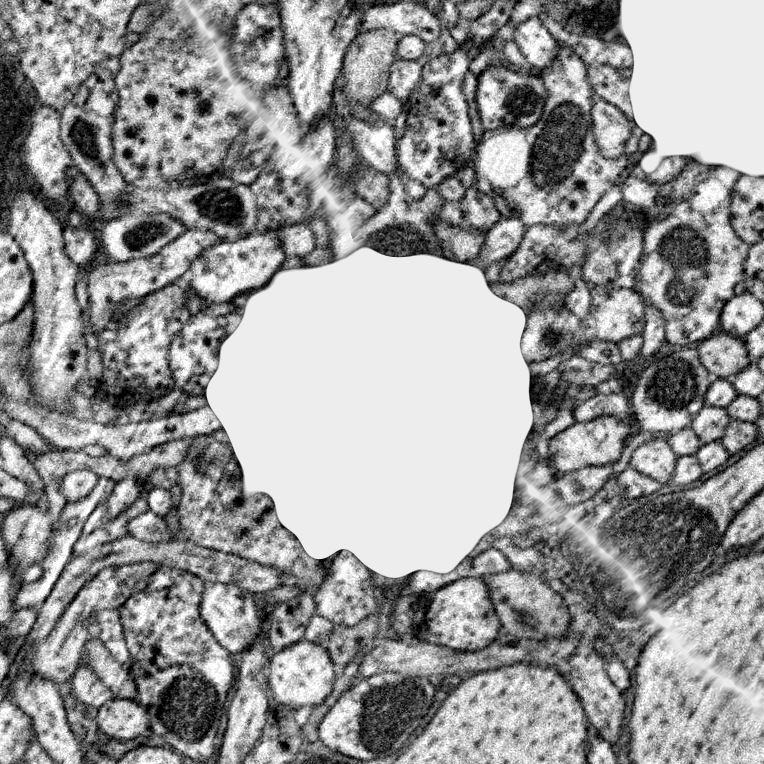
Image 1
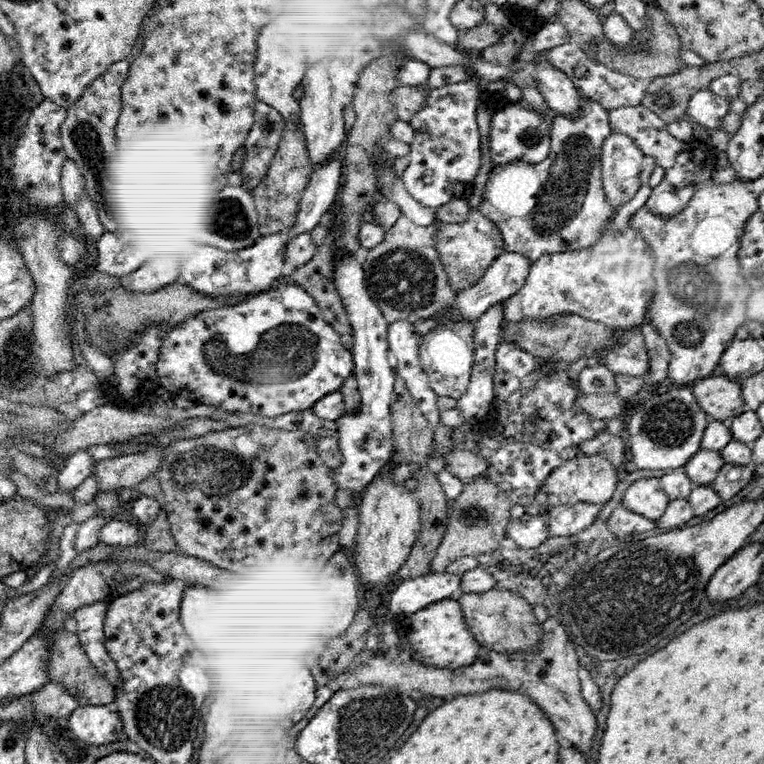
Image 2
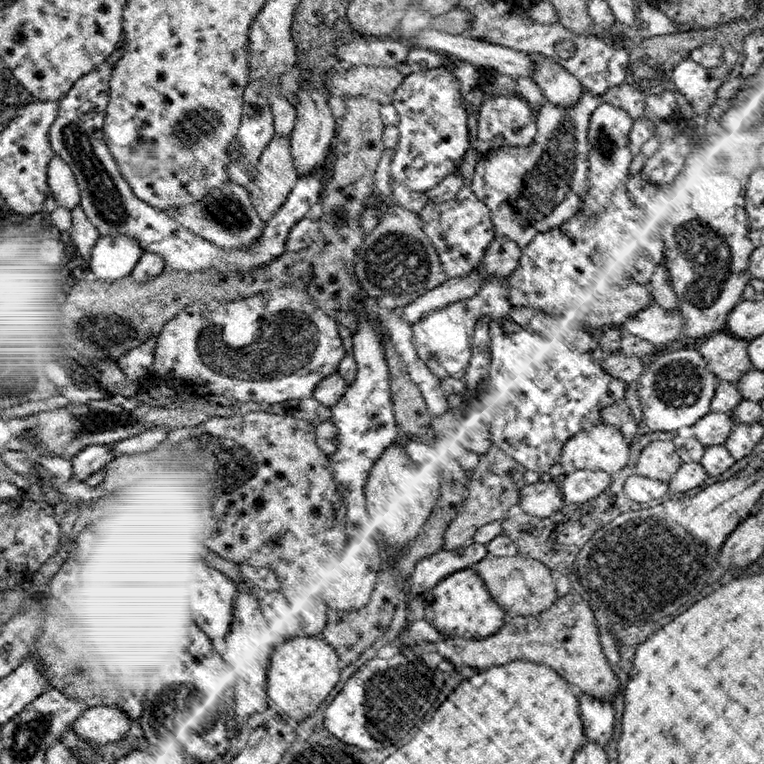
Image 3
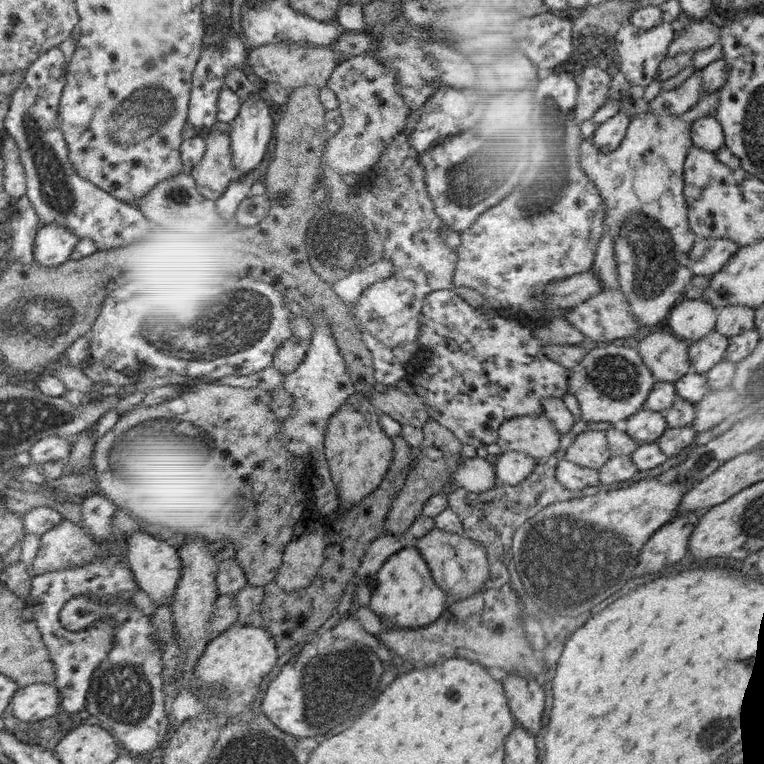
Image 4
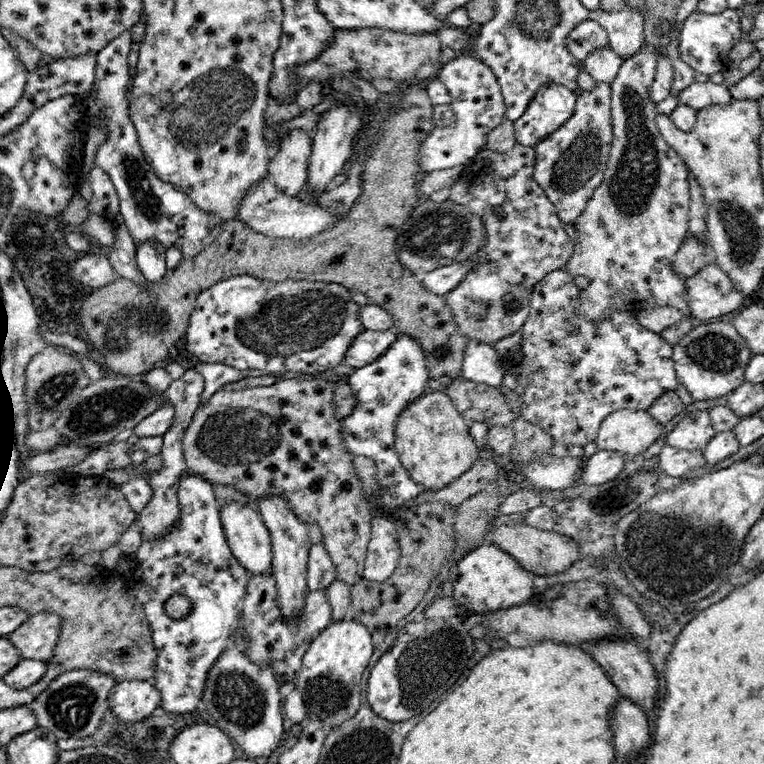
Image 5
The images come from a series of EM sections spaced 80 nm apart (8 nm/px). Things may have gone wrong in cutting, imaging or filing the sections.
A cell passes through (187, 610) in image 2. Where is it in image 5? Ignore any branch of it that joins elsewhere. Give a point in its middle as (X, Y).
(246, 532)

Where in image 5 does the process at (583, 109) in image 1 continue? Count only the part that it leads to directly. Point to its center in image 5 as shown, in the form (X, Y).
(570, 164)

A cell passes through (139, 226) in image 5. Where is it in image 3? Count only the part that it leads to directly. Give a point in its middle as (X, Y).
(77, 136)

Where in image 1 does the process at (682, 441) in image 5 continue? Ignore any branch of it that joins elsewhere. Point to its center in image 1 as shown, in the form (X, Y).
(656, 459)

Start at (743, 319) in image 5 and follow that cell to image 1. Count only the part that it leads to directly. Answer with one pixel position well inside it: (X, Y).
(723, 355)

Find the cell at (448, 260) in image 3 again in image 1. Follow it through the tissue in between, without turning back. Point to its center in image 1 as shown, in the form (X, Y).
(478, 211)

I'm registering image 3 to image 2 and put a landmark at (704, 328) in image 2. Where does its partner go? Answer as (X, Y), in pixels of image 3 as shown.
(712, 287)

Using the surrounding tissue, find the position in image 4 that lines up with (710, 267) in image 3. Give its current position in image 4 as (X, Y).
(653, 260)

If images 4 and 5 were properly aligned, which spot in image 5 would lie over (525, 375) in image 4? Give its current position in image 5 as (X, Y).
(631, 361)

